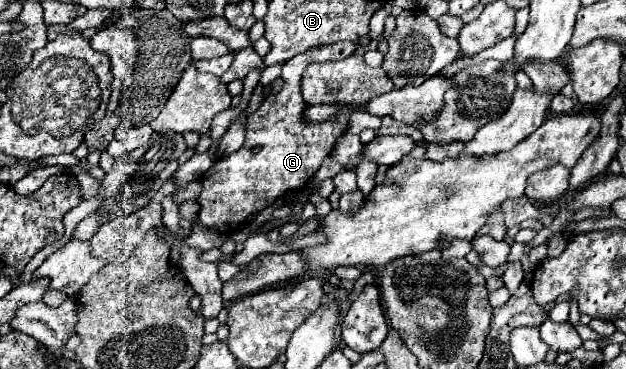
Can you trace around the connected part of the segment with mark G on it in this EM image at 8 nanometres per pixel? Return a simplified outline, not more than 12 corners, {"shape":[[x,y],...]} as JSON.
{"shape":[[337,41],[283,65],[245,143],[201,179],[199,221],[231,233],[303,189],[347,125],[303,125],[301,75]]}

